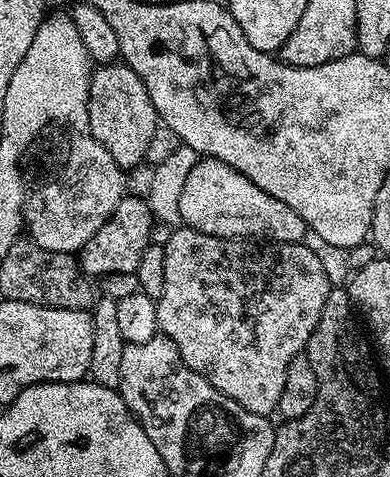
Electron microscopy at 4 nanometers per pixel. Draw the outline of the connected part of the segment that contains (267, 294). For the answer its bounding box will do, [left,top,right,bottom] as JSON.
[157,225,331,417]

